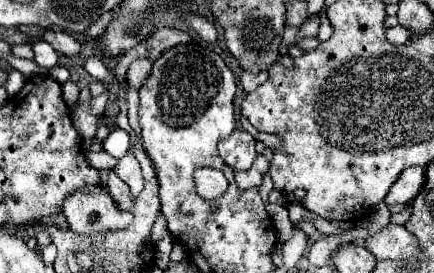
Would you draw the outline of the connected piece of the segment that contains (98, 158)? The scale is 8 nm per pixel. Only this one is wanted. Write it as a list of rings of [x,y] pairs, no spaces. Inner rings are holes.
[[[85,151],[85,157],[89,161],[89,165],[93,165],[95,169],[99,171],[109,171],[113,169],[113,165],[117,165],[117,157],[109,155],[107,151],[99,151],[99,153],[93,153],[93,151]]]

